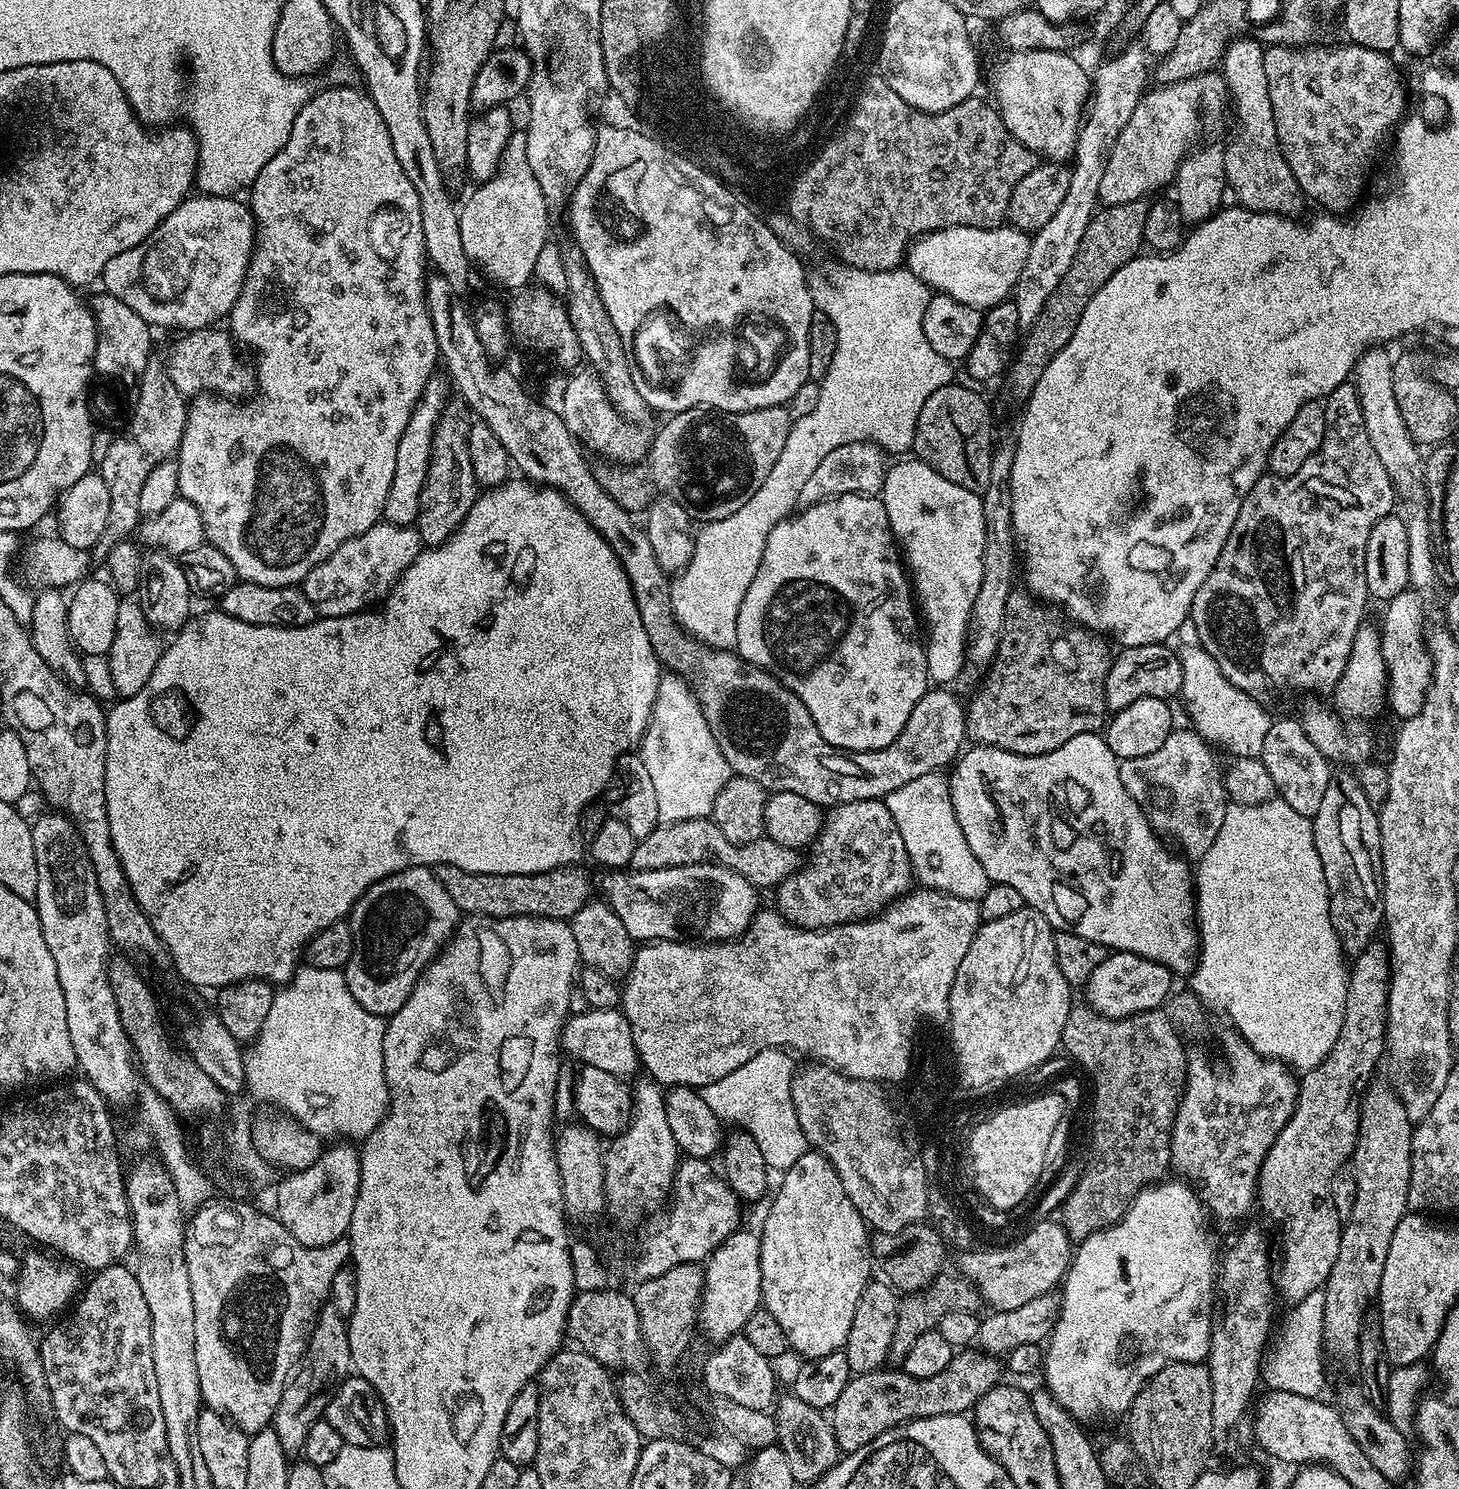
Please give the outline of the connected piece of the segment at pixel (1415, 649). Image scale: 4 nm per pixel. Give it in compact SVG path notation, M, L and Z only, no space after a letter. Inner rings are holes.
M1409 590L1398 594L1383 605L1384 617L1378 625L1380 636L1380 653L1387 668L1388 690L1386 704L1399 718L1407 718L1418 714L1428 686L1432 679L1432 654L1426 643L1426 627L1424 628L1424 612L1420 609L1421 593Z

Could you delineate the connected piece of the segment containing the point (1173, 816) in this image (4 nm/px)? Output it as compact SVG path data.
M1172 731L1154 754L1120 761L1120 777L1122 786L1157 833L1173 836L1184 847L1183 855L1199 862L1210 850L1210 842L1218 838L1218 830L1222 830L1226 793L1222 768L1212 757L1213 749L1199 732L1187 731Z

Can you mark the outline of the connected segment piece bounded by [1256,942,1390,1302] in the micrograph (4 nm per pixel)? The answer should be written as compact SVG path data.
M1373 942L1371 944L1368 944L1366 946L1366 950L1362 950L1359 952L1354 959L1351 961L1350 964L1350 971L1348 974L1348 993L1346 994L1346 1010L1344 1011L1344 1017L1342 1018L1342 1026L1338 1030L1338 1038L1334 1042L1334 1046L1330 1050L1330 1054L1326 1054L1326 1058L1323 1060L1317 1068L1312 1068L1306 1073L1303 1073L1299 1077L1298 1080L1298 1087L1296 1089L1296 1105L1294 1106L1292 1113L1290 1114L1290 1118L1286 1122L1284 1126L1282 1126L1282 1130L1278 1134L1278 1138L1274 1138L1274 1144L1270 1146L1270 1150L1266 1154L1266 1158L1262 1162L1262 1170L1260 1171L1260 1177L1258 1178L1258 1182L1256 1183L1256 1194L1258 1197L1258 1208L1261 1208L1262 1211L1265 1212L1266 1215L1269 1216L1270 1219L1273 1220L1274 1223L1280 1224L1280 1260L1278 1256L1278 1267L1275 1269L1274 1272L1274 1288L1277 1293L1280 1292L1282 1295L1285 1296L1286 1299L1290 1300L1289 1302L1297 1302L1300 1301L1308 1294L1310 1294L1311 1291L1314 1291L1316 1289L1323 1289L1323 1286L1325 1282L1328 1281L1330 1278L1330 1270L1334 1270L1334 1261L1338 1258L1338 1242L1340 1241L1340 1230L1342 1227L1342 1217L1339 1215L1339 1213L1336 1212L1335 1204L1332 1201L1331 1196L1331 1182L1337 1177L1337 1173L1341 1171L1351 1161L1352 1159L1352 1152L1354 1149L1356 1149L1356 1139L1358 1138L1358 1126L1360 1125L1360 1098L1364 1095L1364 1089L1368 1087L1369 1084L1372 1083L1374 1077L1377 1075L1376 1067L1379 1066L1380 1060L1382 1064L1382 1057L1385 1055L1386 1052L1386 1037L1388 1034L1388 982L1390 979L1390 952L1387 947L1383 943L1380 944L1380 942Z

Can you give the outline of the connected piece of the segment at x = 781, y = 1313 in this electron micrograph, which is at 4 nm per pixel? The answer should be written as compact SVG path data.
M808 1150L802 1154L798 1158L798 1162L783 1173L780 1189L771 1197L770 1202L772 1205L769 1206L768 1213L764 1216L764 1229L759 1229L758 1232L760 1237L760 1270L762 1272L760 1298L763 1307L767 1308L770 1314L774 1314L774 1318L778 1318L778 1326L782 1326L782 1334L786 1334L789 1349L793 1353L796 1351L800 1358L813 1360L814 1358L822 1358L831 1352L841 1351L850 1334L850 1322L854 1322L854 1310L858 1306L858 1298L864 1287L870 1282L868 1271L873 1271L874 1268L873 1261L870 1259L870 1229L858 1214L854 1202L850 1202L846 1190L842 1190L842 1178L838 1178L832 1163L821 1152L815 1150Z

